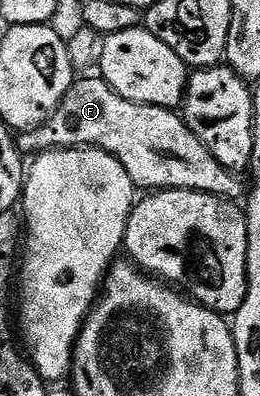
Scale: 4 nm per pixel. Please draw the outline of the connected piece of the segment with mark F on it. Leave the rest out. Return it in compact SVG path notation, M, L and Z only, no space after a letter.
M101 78L75 79L56 111L38 128L21 133L16 143L23 154L52 152L55 148L102 148L128 170L135 186L146 188L142 190L183 188L223 198L238 198L244 192L244 184L242 188L238 181L241 179L216 162L208 146L188 130L177 111L129 101Z

